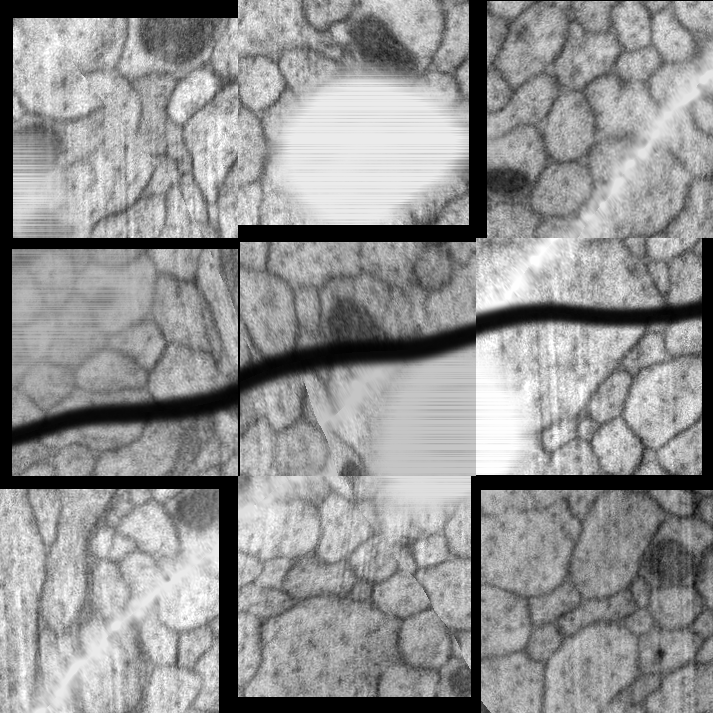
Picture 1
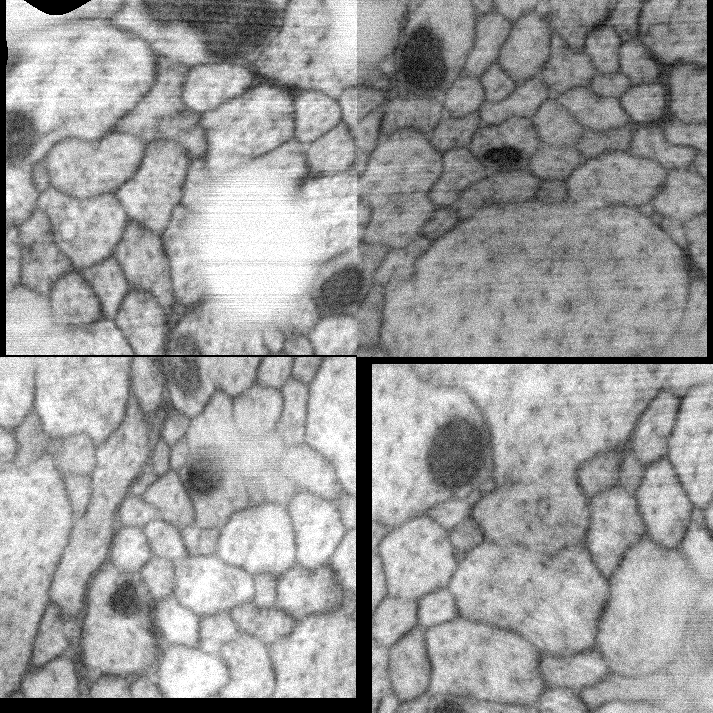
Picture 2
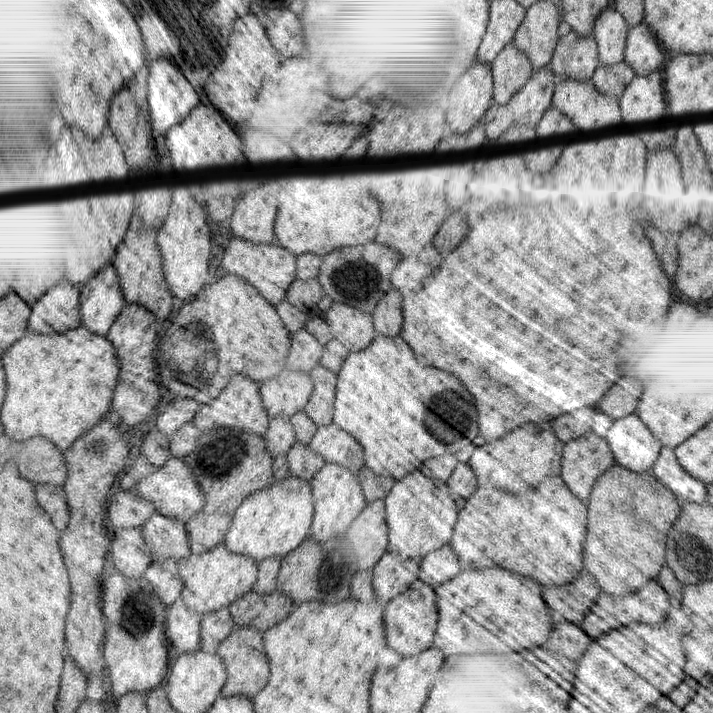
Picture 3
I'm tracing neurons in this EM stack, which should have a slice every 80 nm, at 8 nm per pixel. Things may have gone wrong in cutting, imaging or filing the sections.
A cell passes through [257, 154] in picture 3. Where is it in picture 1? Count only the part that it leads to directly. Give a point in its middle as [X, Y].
[259, 81]

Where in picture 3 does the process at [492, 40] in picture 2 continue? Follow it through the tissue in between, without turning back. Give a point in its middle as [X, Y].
[505, 14]

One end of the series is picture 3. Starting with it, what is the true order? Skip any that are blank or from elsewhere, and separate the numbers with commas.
3, 2, 1

